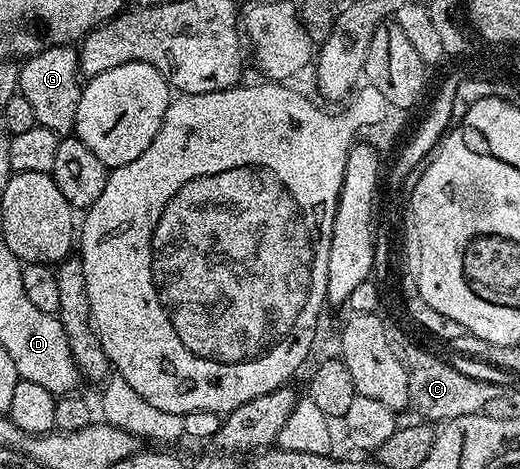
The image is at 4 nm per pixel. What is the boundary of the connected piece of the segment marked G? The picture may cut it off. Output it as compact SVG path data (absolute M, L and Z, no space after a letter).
M47 46L26 57L20 63L19 69L21 71L19 92L27 96L31 103L37 125L59 136L72 135L77 120L77 105L83 93L83 82L79 77L78 51L73 46Z

